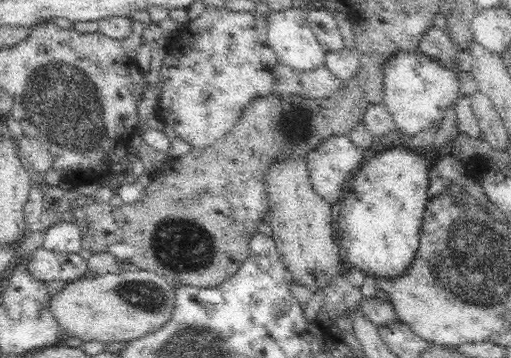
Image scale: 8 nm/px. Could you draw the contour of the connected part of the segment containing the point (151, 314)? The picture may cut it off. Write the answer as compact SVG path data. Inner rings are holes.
M133 268L123 272L107 272L99 276L89 274L73 282L67 282L59 294L50 294L49 311L67 337L77 337L81 341L127 342L139 338L155 328L163 326L175 308L175 285L155 272Z

